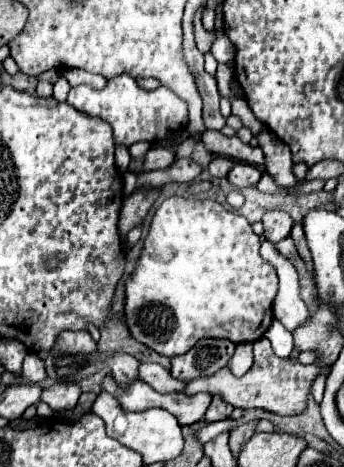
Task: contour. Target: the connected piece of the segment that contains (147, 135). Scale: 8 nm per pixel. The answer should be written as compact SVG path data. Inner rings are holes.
M128 74L108 80L104 90L94 90L90 86L70 88L66 104L80 110L90 118L100 118L114 128L116 146L132 146L136 142L156 142L168 140L188 126L188 104L170 88L158 86L156 90L138 88L136 80Z

